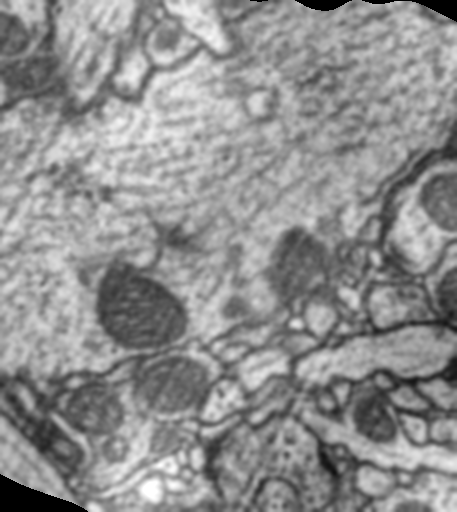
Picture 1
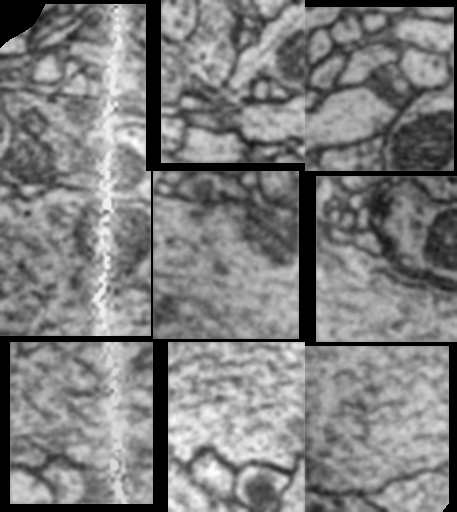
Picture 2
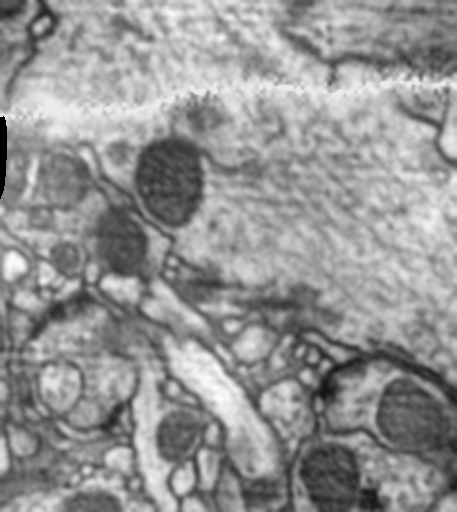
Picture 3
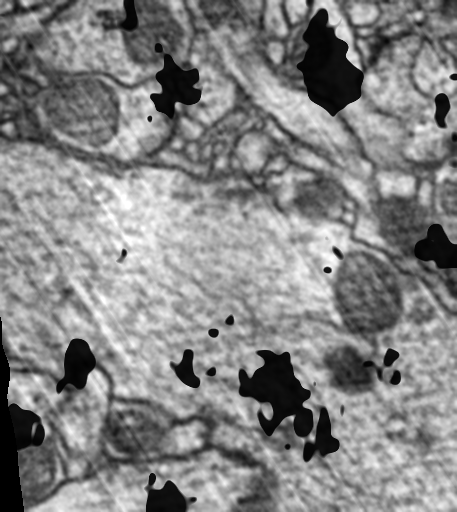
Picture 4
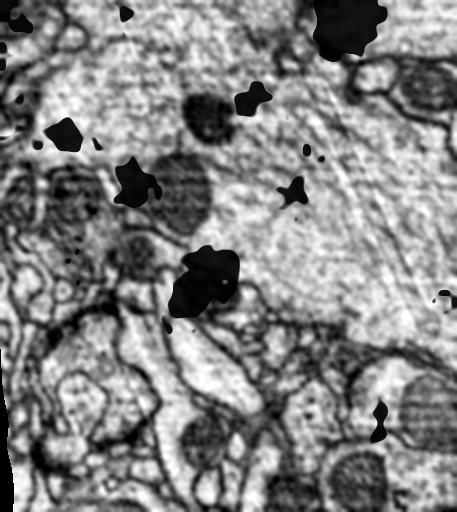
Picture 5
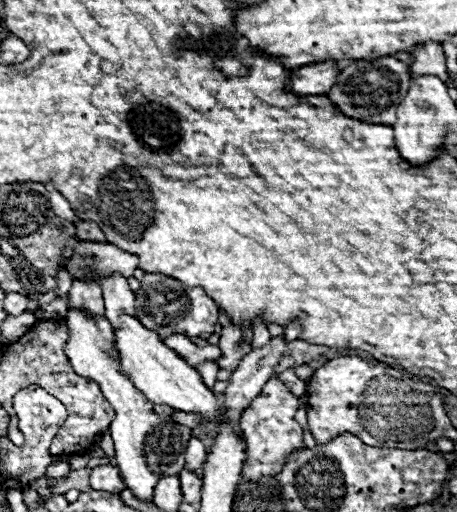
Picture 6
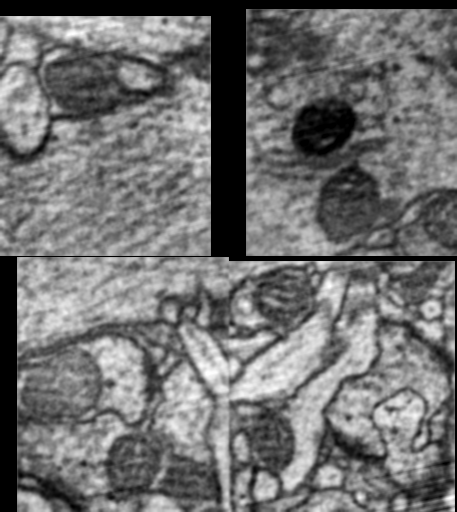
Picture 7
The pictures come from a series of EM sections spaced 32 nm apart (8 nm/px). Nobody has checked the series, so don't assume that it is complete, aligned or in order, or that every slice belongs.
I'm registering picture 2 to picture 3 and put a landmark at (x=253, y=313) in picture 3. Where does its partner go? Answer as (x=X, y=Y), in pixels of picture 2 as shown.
(x=257, y=205)

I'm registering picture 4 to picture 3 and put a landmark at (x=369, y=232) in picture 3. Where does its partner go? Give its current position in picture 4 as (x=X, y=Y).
(x=160, y=282)

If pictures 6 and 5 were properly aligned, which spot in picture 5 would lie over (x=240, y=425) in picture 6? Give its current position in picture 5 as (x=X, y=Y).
(x=283, y=421)

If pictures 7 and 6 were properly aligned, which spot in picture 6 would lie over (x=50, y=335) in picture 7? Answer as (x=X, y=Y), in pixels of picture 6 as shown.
(x=412, y=362)

